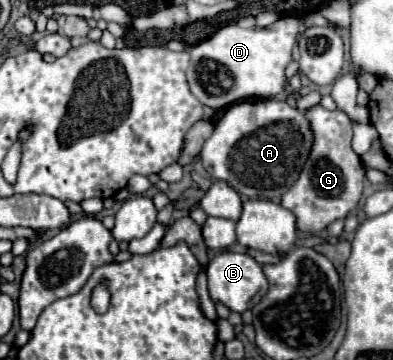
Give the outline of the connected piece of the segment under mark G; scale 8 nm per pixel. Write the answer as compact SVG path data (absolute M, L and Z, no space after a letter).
M320 105L304 111L310 121L310 129L314 133L314 143L310 155L302 167L296 183L282 195L282 207L296 215L296 225L300 231L320 233L332 221L344 219L360 201L362 183L364 183L364 167L360 157L352 151L352 125L344 111L328 111Z

